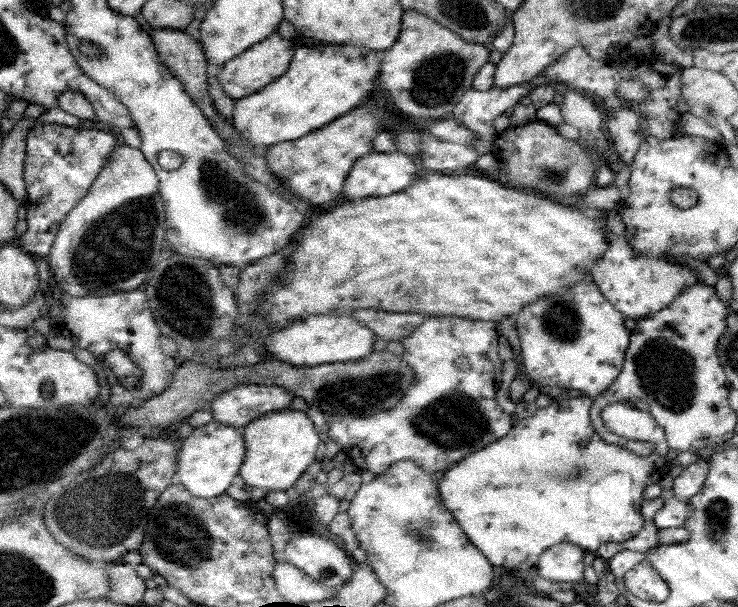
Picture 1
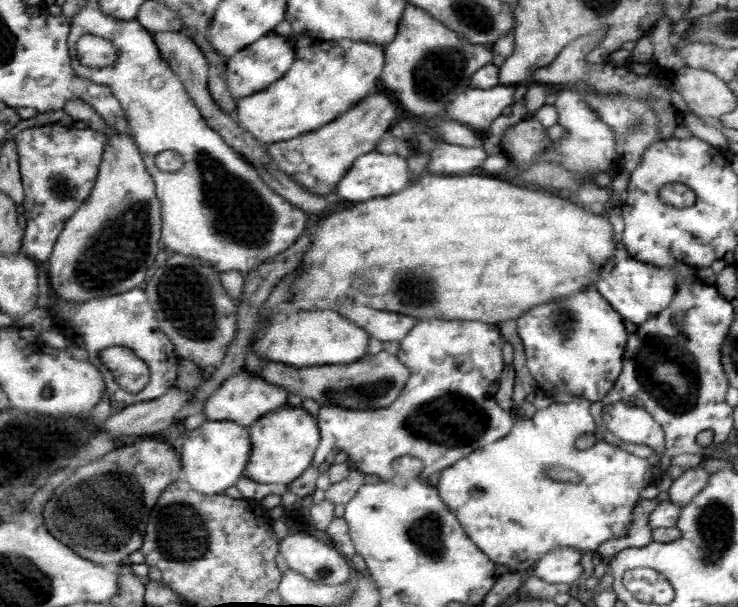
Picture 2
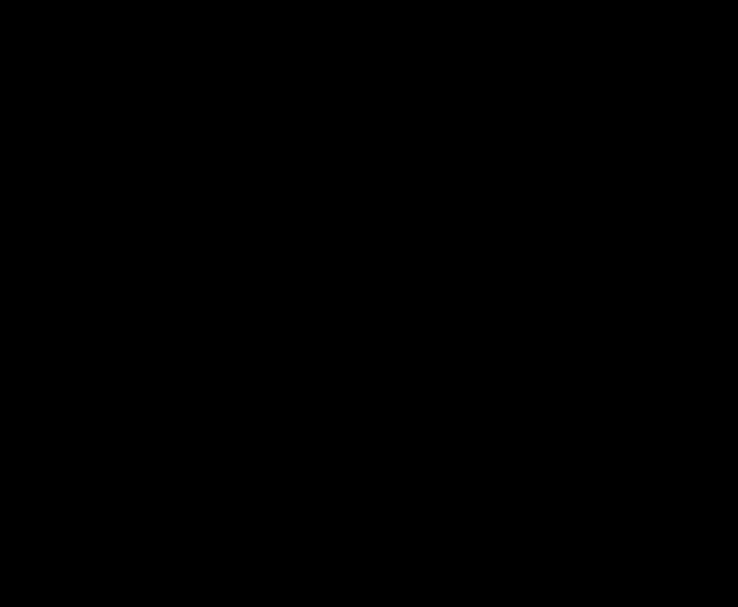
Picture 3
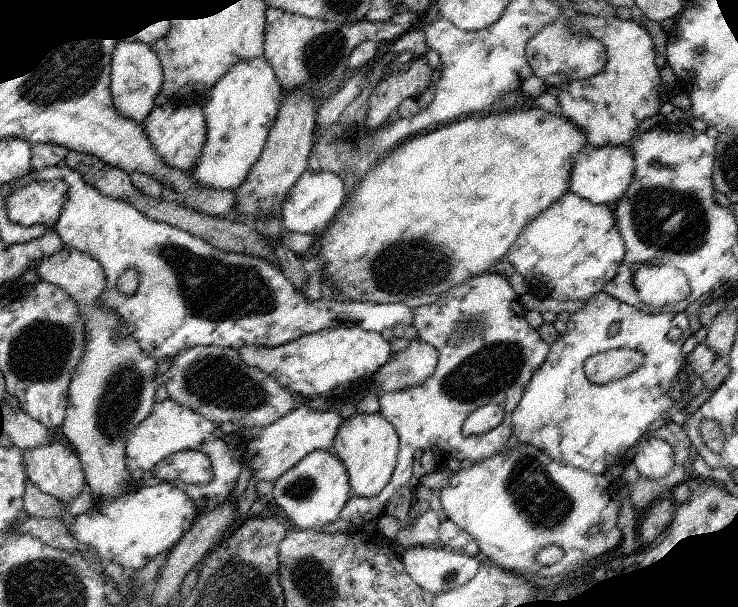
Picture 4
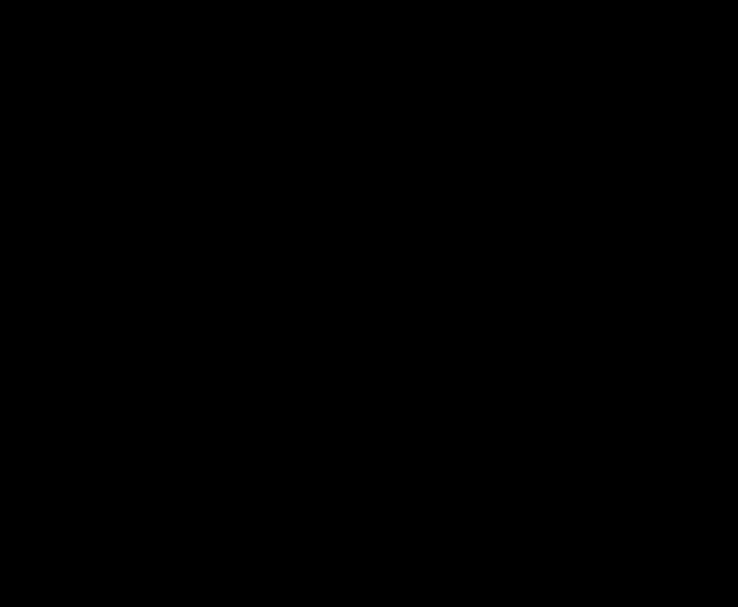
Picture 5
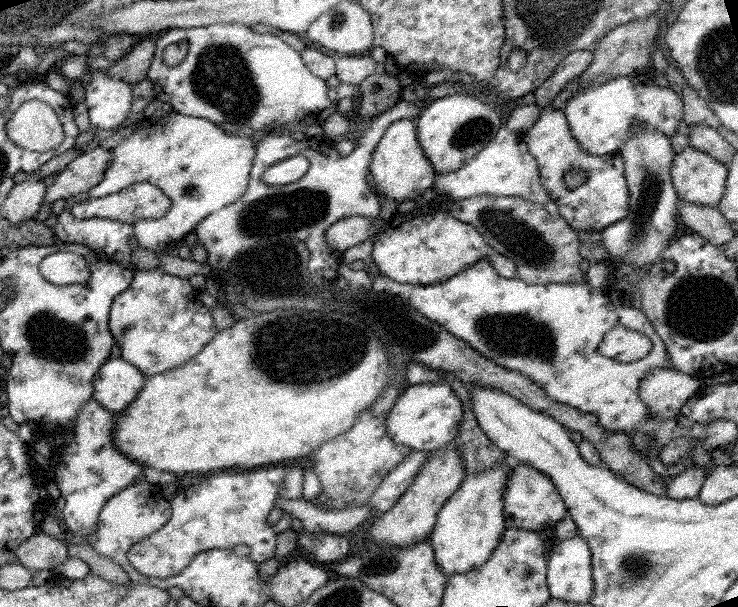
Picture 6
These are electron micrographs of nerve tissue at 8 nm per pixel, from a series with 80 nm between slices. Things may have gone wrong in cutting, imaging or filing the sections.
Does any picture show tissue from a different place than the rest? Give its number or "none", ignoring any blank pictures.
none

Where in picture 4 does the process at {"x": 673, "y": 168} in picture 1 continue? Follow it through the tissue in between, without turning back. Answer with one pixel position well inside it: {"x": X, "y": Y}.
{"x": 609, "y": 106}

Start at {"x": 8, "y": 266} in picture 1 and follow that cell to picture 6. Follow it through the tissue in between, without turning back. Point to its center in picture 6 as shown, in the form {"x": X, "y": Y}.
{"x": 698, "y": 179}

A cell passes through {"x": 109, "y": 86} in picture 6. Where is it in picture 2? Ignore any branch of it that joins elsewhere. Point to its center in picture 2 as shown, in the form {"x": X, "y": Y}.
{"x": 560, "y": 566}

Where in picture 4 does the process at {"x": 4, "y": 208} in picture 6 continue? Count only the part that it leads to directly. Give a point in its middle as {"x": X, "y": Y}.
{"x": 721, "y": 334}

